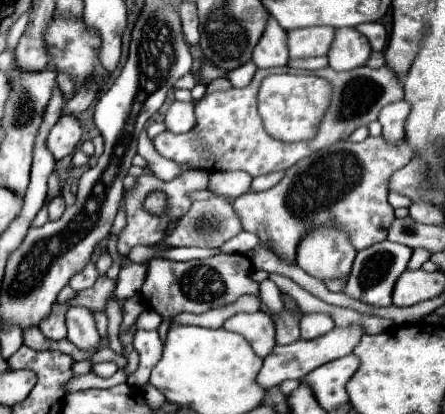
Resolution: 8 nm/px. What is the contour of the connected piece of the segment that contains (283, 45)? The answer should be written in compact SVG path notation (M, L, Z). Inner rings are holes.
M269 17L265 33L261 35L255 51L253 51L253 63L261 69L287 65L289 61L289 49L287 49L287 31L279 27L275 19Z

